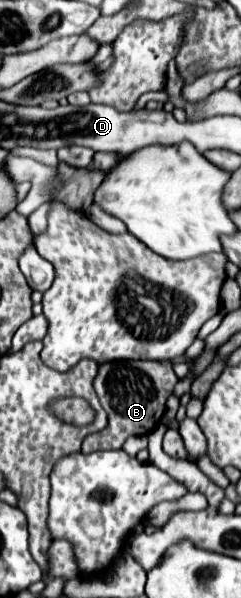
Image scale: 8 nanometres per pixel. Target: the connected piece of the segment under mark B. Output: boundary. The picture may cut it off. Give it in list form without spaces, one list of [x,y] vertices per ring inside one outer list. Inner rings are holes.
[[[105,361],[95,377],[95,391],[103,409],[109,413],[109,425],[99,433],[87,435],[81,451],[93,453],[99,449],[121,449],[127,437],[151,433],[151,429],[155,429],[155,425],[159,425],[163,417],[165,401],[177,381],[179,377],[175,375],[173,365],[169,361]]]

